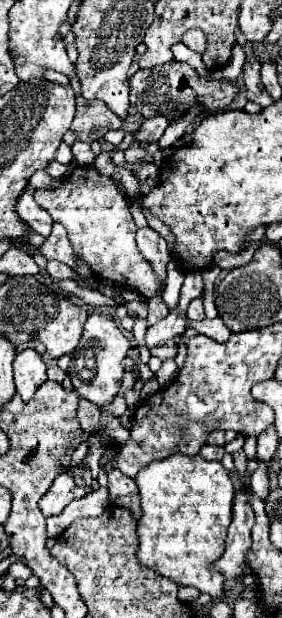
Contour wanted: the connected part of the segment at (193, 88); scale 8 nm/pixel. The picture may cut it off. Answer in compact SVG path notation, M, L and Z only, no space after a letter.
M168 62L156 68L148 68L148 70L138 70L132 78L130 78L130 104L136 106L136 110L144 116L144 118L152 118L152 116L166 116L170 122L178 120L182 114L190 112L190 108L194 106L194 102L202 102L206 112L214 112L214 110L222 110L226 106L230 106L230 102L236 98L238 94L238 82L226 82L226 80L210 80L210 78L202 78L198 76L196 68L184 64L184 62Z

